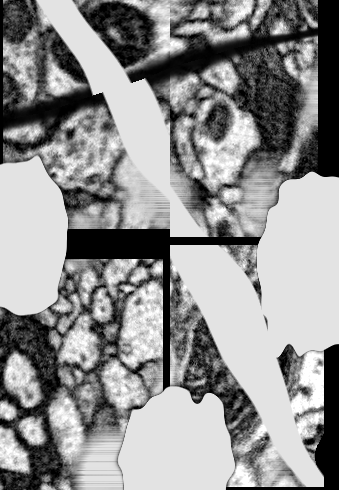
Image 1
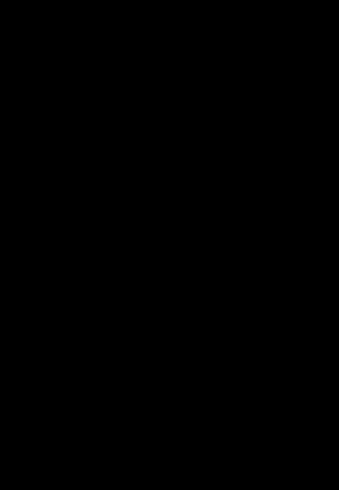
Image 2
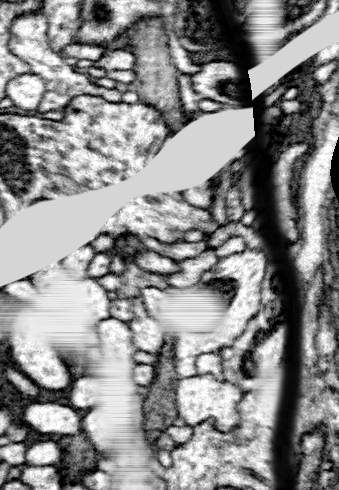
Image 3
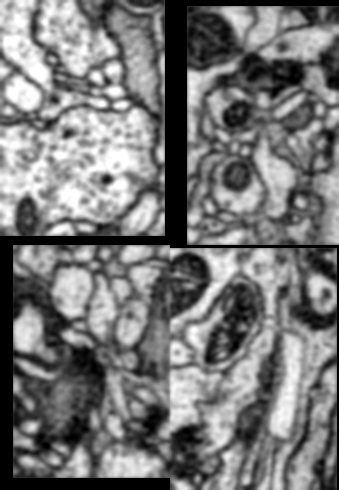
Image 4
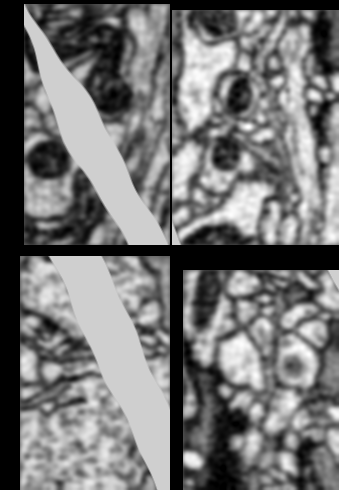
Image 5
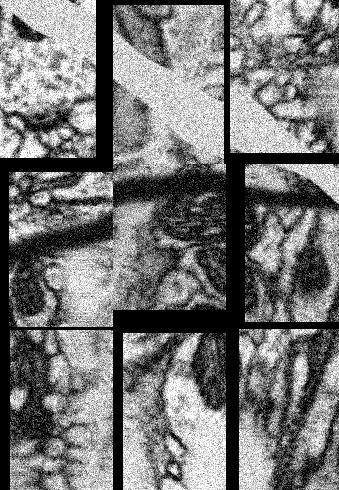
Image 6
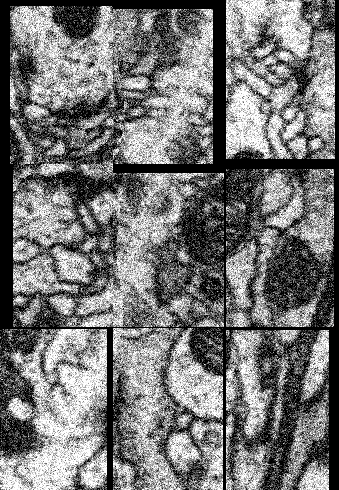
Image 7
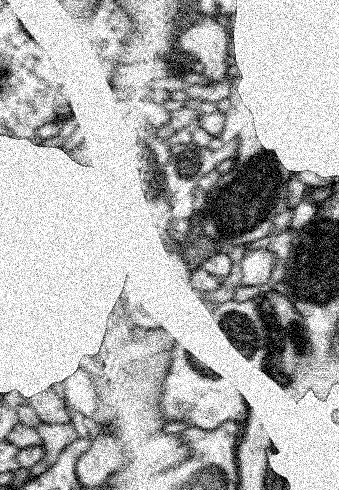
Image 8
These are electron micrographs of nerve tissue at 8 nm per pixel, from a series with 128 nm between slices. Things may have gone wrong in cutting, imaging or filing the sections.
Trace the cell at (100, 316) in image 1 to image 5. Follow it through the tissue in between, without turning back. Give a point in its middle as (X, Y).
(317, 331)

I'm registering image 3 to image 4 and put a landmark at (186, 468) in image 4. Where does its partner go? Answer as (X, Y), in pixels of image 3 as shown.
(225, 478)

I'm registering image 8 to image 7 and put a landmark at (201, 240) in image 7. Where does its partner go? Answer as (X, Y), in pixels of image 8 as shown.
(216, 227)

